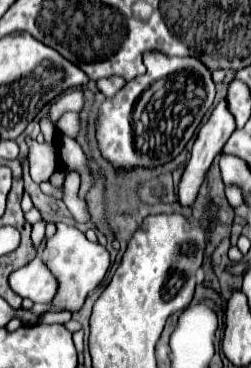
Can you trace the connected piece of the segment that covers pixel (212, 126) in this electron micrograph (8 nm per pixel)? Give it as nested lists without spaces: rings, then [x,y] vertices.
[[[223,100],[215,106],[209,120],[201,126],[197,140],[193,144],[193,150],[191,150],[191,158],[181,174],[179,202],[183,206],[193,204],[207,168],[211,166],[213,158],[223,150],[223,146],[233,130],[235,130],[235,118],[229,112],[227,100]]]

